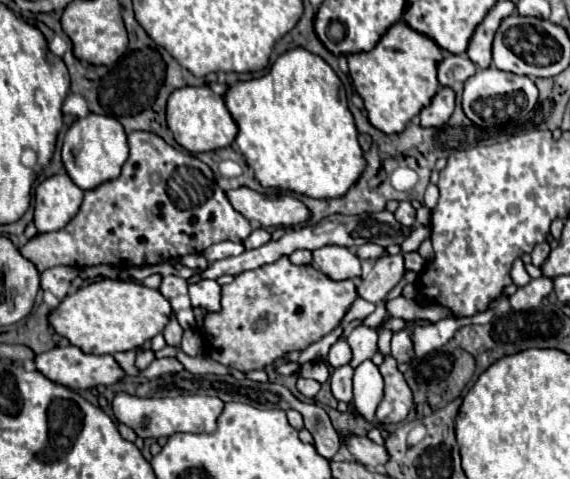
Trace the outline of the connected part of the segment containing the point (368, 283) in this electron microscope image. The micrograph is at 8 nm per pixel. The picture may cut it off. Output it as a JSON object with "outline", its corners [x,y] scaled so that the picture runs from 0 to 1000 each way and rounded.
{"outline":[[[668,534],[658,555],[651,559],[651,568],[644,572],[644,580],[633,585],[630,597],[630,614],[633,622],[640,622],[644,630],[668,630],[675,626],[675,618],[700,593],[700,585],[707,580],[711,559],[707,559],[707,534]]]}

